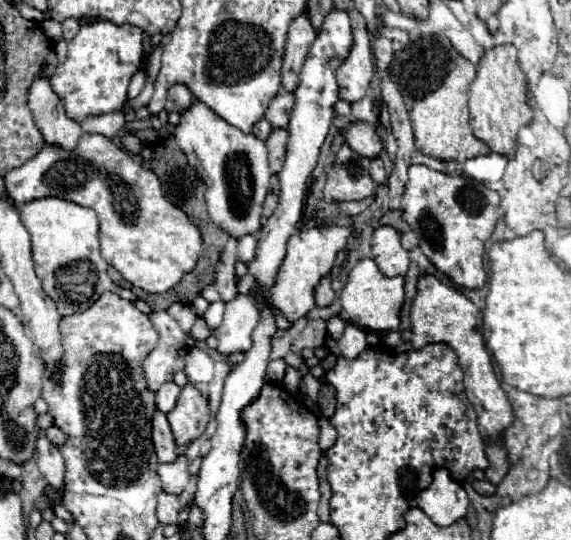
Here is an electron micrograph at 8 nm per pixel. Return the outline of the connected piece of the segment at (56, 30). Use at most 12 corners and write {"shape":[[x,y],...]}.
{"shape":[[44,20],[42,28],[54,42],[62,38],[62,24]]}

